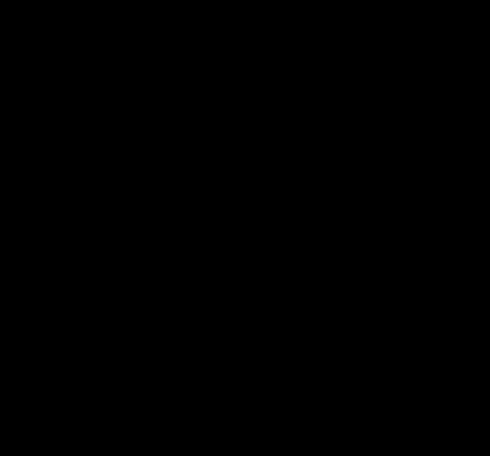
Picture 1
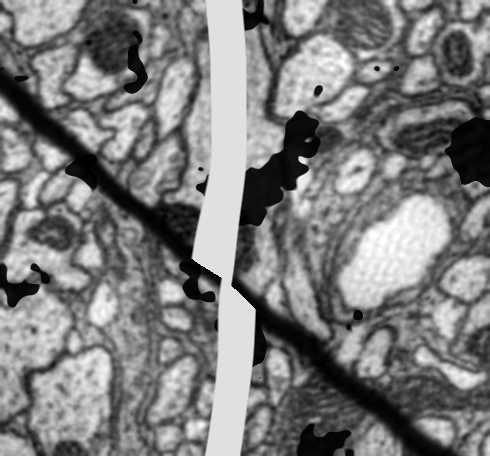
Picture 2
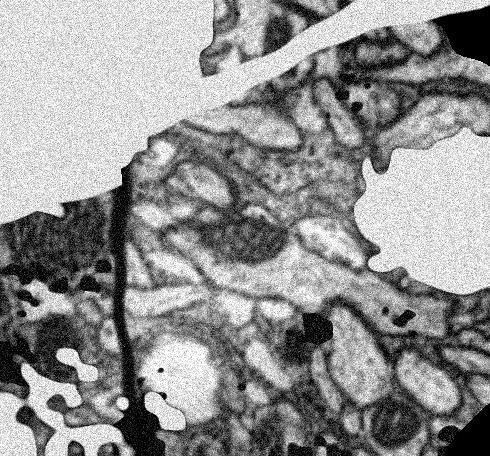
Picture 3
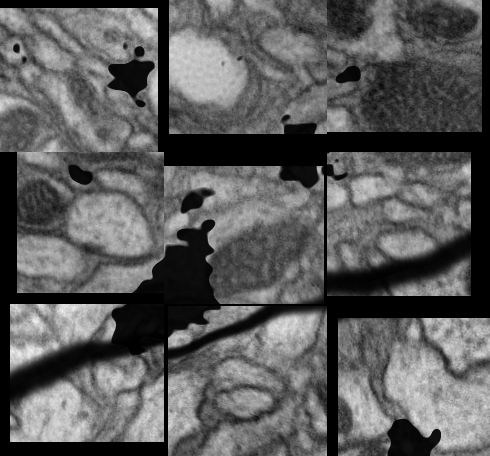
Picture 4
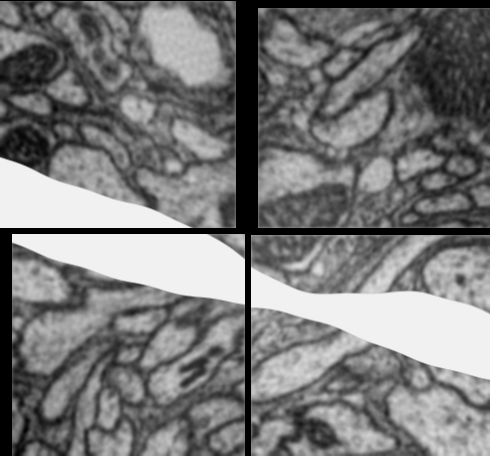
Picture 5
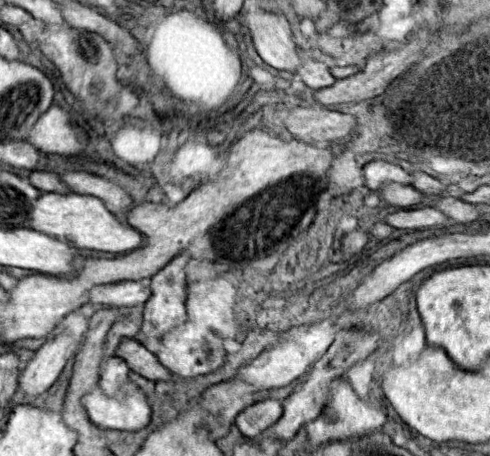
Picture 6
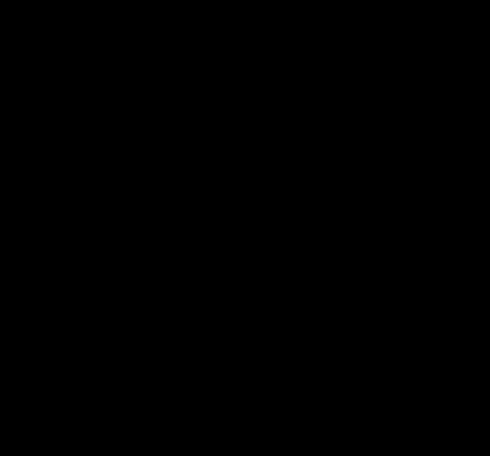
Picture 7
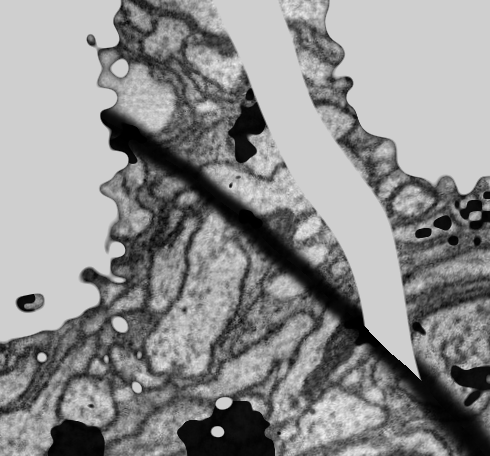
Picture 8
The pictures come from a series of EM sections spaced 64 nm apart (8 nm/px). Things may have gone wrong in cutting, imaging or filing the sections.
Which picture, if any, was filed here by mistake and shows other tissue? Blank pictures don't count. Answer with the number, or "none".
none

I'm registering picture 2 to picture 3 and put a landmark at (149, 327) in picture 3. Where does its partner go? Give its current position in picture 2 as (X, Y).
(346, 315)

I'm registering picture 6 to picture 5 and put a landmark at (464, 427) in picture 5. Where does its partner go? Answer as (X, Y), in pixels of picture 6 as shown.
(442, 394)

